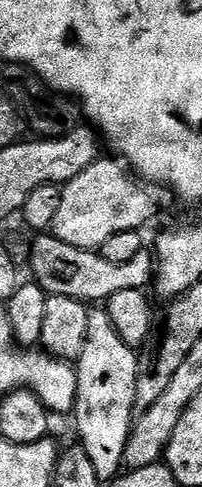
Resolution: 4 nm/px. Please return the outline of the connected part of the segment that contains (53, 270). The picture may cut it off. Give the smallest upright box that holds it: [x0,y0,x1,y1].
[28,233,155,303]

